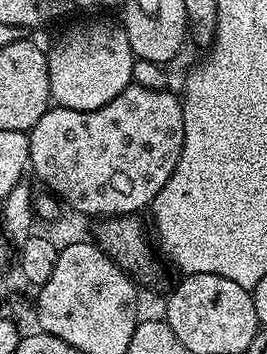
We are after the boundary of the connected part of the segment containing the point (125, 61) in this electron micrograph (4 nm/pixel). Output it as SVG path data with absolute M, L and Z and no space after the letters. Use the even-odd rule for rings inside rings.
M96 19L93 23L80 23L70 28L52 48L49 46L46 54L52 103L57 107L93 111L114 101L133 82L134 56L128 35L119 22Z

